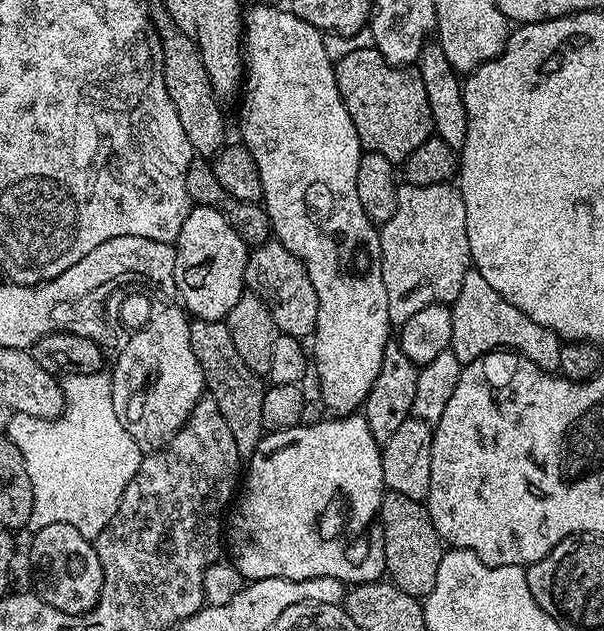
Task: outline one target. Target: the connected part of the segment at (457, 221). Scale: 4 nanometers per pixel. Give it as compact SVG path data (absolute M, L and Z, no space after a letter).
M403 183L398 190L396 214L392 214L392 218L388 218L388 222L380 228L380 254L391 325L401 326L408 322L408 318L412 318L412 314L417 314L419 310L424 310L424 306L453 305L454 299L460 294L460 286L464 286L464 274L472 264L468 246L466 207L461 191L453 183L436 186Z

